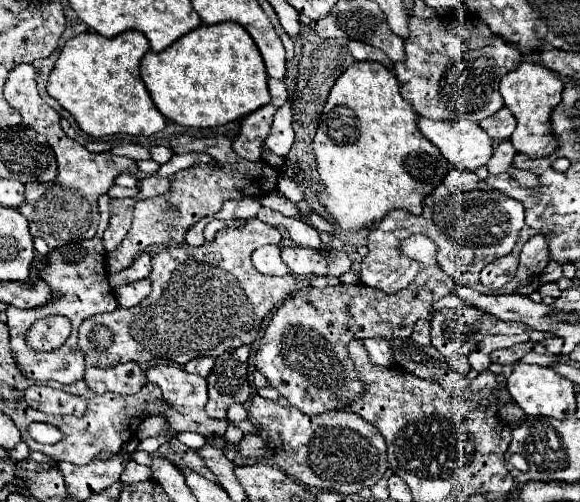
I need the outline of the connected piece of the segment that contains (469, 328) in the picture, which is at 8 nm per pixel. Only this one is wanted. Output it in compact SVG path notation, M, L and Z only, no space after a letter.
M461 306L461 308L453 308L453 310L439 310L433 314L431 344L445 356L447 364L453 370L457 370L459 374L467 374L471 370L467 356L477 346L477 342L483 340L485 334L523 334L525 330L527 330L525 324L503 324L501 320L495 320L493 316L487 316L485 312L479 312L477 308Z

